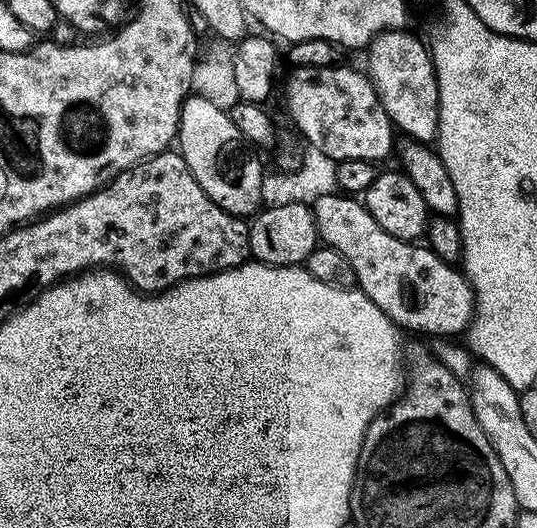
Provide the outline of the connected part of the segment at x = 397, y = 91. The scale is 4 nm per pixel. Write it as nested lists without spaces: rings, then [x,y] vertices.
[[[392,29],[370,42],[368,76],[395,130],[411,141],[430,143],[438,136],[438,76],[427,42],[406,32]]]

